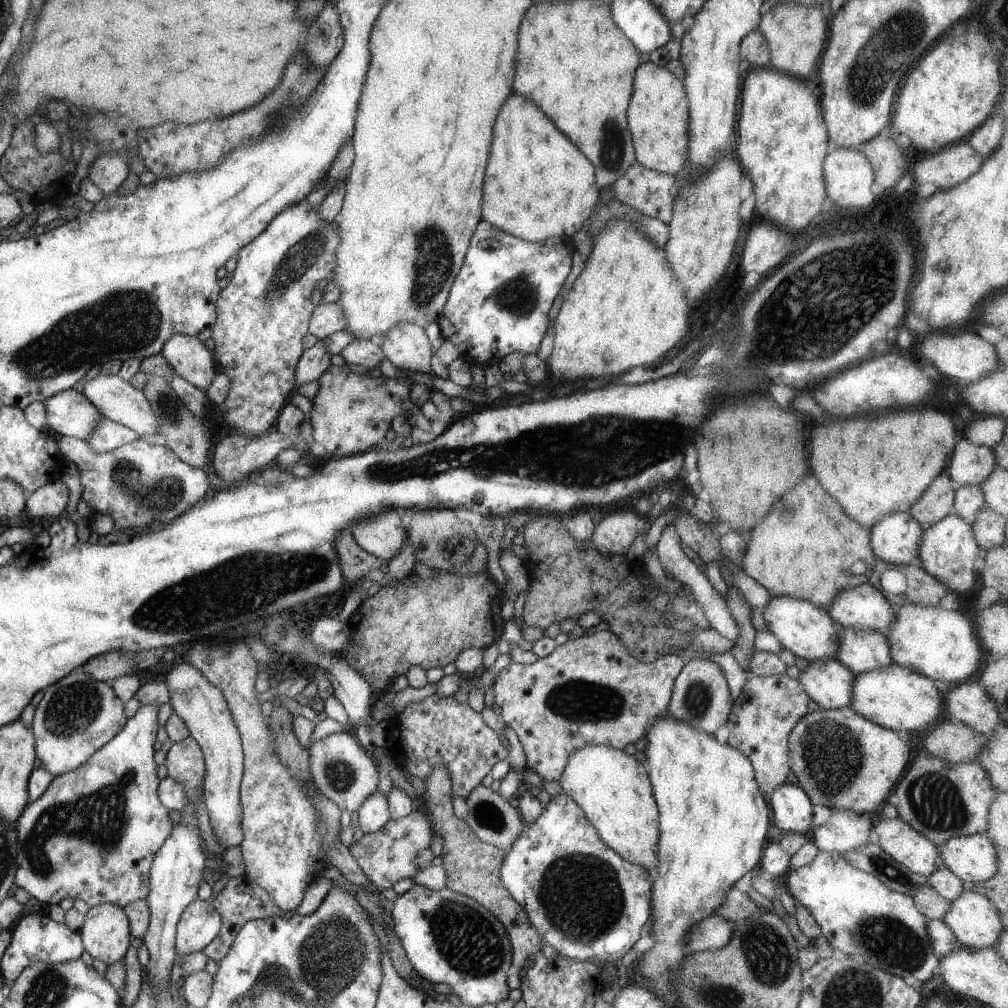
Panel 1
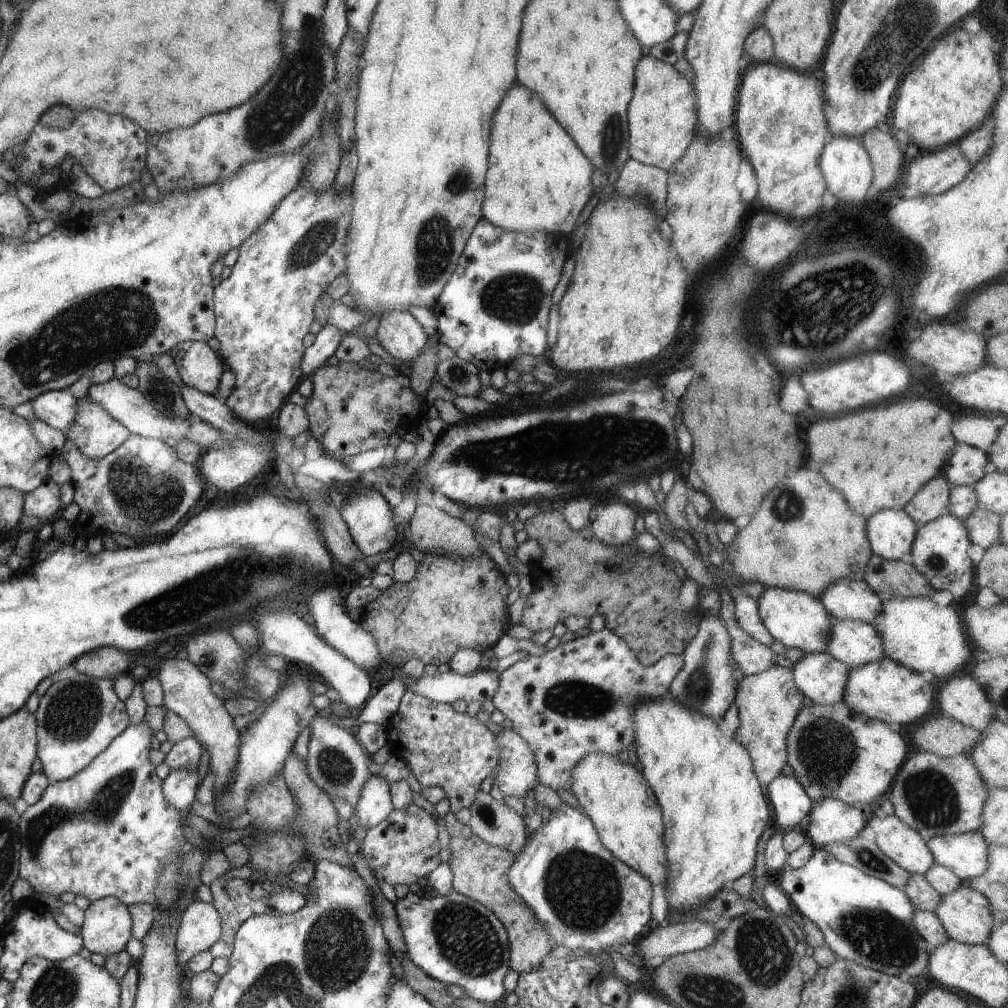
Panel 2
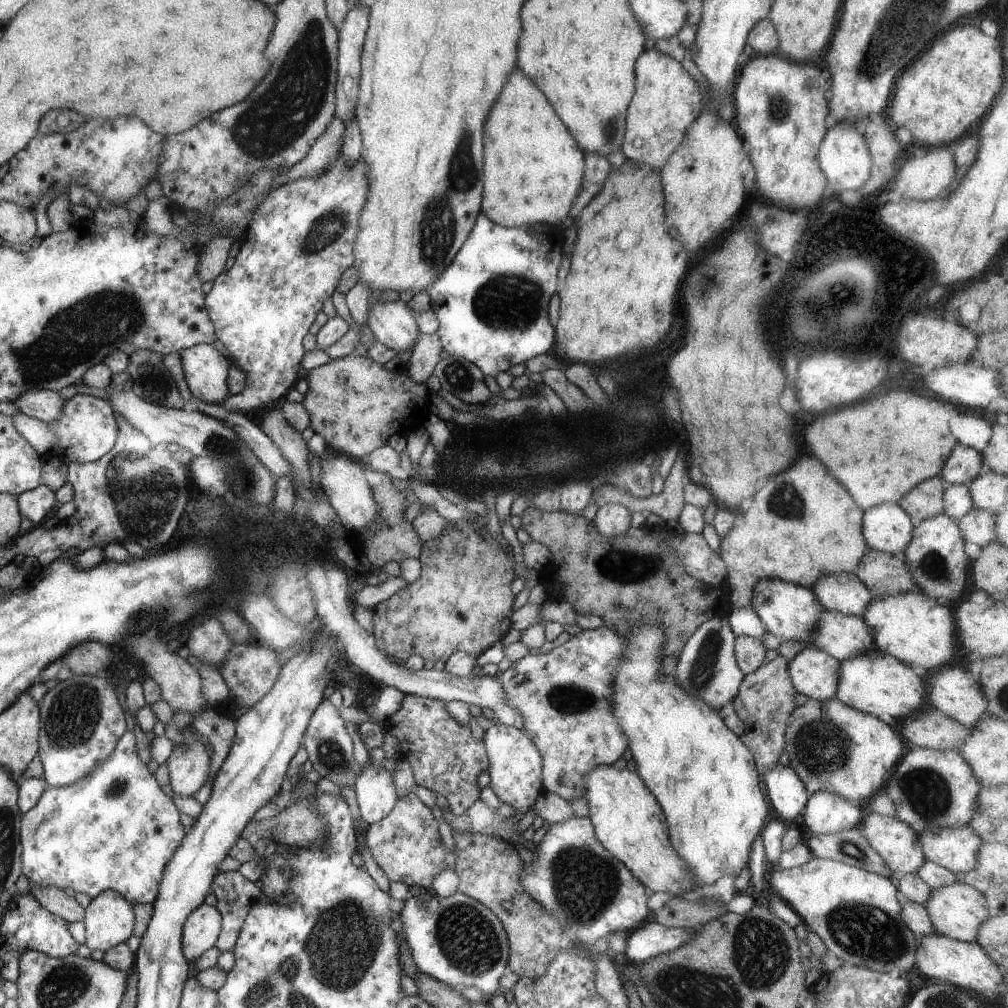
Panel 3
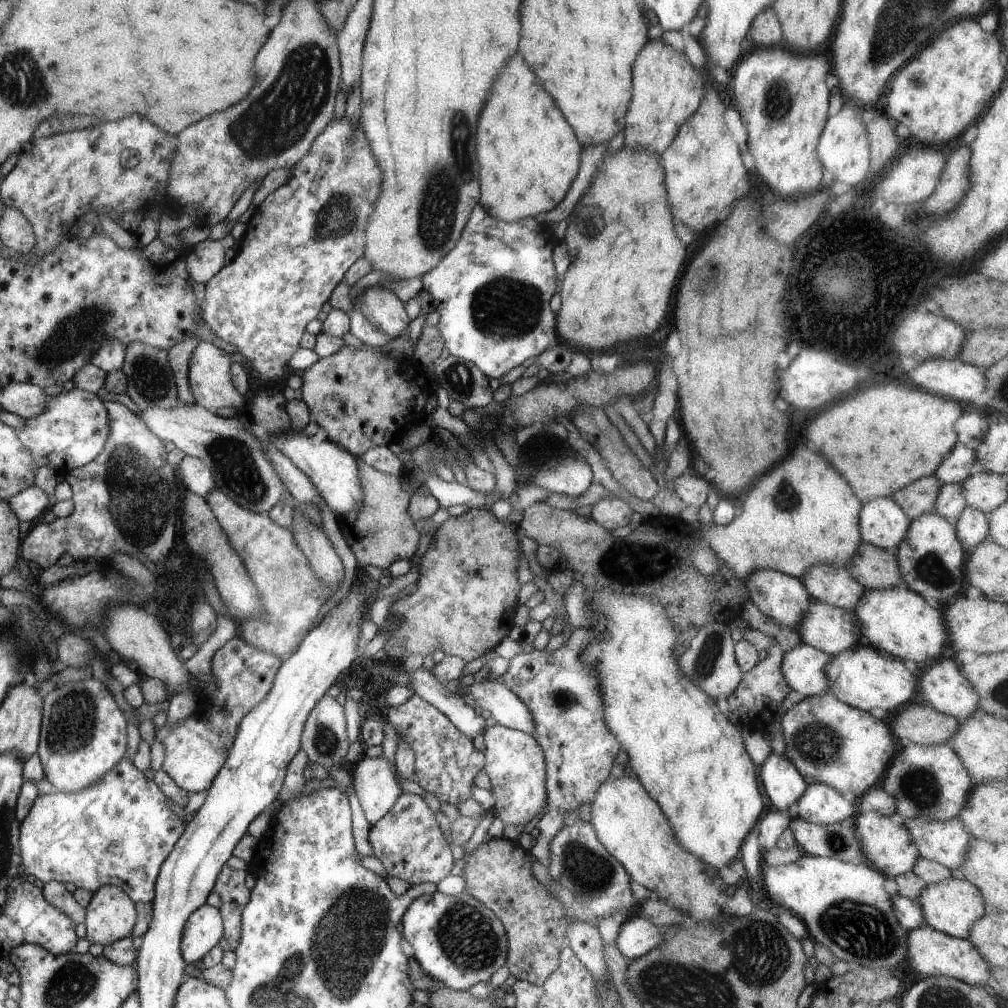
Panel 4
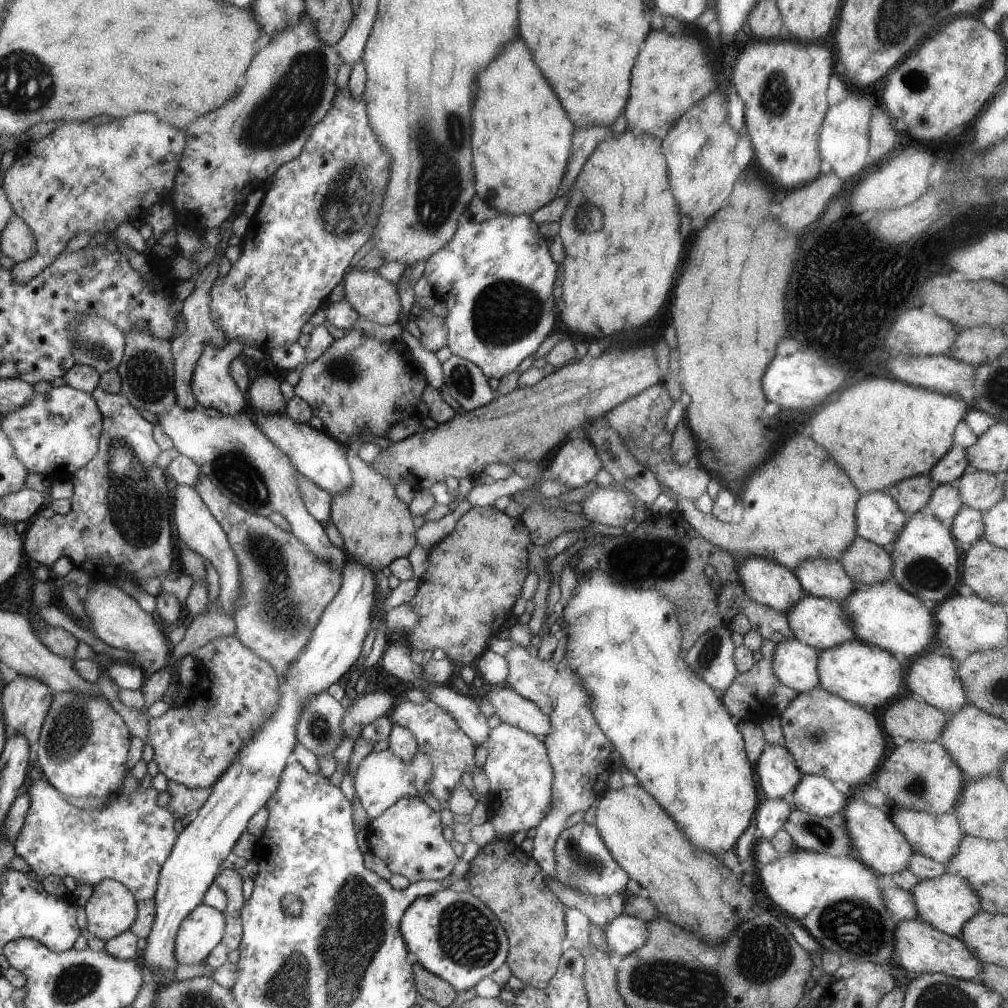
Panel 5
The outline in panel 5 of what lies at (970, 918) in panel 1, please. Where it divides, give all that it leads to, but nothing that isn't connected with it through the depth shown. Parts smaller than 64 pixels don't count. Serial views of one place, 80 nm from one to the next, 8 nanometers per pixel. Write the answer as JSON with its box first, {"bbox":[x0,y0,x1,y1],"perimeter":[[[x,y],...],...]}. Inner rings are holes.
{"bbox":[911,873,982,938],"perimeter":[[[949,873],[942,874],[940,878],[934,880],[924,880],[918,882],[911,892],[914,896],[914,904],[918,908],[918,917],[936,930],[944,932],[949,936],[960,938],[962,928],[970,918],[982,912],[980,898],[971,889],[971,885],[961,877]]]}

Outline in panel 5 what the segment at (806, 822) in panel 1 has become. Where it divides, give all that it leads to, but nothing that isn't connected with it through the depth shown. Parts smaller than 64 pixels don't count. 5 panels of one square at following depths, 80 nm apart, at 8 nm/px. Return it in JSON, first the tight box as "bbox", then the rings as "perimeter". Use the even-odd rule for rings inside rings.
{"bbox":[756,743,802,800],"perimeter":[[[769,743],[758,758],[756,776],[760,791],[770,800],[784,800],[786,794],[794,794],[802,780],[802,774],[785,746],[772,746]]]}

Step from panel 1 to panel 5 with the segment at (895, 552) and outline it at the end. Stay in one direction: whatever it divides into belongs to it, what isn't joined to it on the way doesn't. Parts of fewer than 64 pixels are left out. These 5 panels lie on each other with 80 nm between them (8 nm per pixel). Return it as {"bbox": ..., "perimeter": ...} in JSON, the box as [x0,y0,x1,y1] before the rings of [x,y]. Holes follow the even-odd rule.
{"bbox":[857,492,909,547],"perimeter":[[[870,492],[858,500],[857,537],[880,547],[894,543],[908,520],[909,517],[884,492]]]}

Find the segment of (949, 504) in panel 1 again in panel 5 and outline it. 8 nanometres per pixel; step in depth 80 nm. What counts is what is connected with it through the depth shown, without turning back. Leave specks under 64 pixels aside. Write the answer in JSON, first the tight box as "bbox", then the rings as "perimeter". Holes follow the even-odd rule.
{"bbox":[888,475,935,518],"perimeter":[[[929,475],[906,478],[904,482],[898,482],[888,488],[888,494],[896,502],[896,505],[909,518],[918,514],[924,506],[930,502],[930,496],[935,489]]]}

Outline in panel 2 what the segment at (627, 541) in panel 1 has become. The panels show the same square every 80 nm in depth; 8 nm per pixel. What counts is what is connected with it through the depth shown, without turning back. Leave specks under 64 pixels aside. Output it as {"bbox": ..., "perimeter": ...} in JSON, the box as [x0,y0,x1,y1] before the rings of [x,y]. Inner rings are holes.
{"bbox":[589,504,640,546],"perimeter":[[[603,504],[589,529],[593,537],[606,546],[630,544],[635,539],[635,522],[640,513],[626,504]]]}

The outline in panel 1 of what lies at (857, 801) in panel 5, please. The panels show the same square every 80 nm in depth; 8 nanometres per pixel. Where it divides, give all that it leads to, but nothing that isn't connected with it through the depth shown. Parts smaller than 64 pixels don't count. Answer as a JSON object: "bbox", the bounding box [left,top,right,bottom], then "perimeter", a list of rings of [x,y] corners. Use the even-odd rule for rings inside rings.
{"bbox":[873,817,946,877],"perimeter":[[[899,817],[882,819],[873,828],[878,834],[877,844],[907,870],[928,877],[946,868],[937,846]]]}

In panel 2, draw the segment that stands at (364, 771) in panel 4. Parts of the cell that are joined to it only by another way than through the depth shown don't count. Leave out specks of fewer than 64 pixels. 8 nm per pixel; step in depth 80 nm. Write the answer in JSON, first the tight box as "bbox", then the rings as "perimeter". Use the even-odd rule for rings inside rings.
{"bbox":[354,775,393,830],"perimeter":[[[374,775],[370,778],[370,782],[366,782],[366,786],[362,788],[362,794],[358,798],[354,811],[366,830],[378,826],[390,816],[393,804],[389,787],[388,780]]]}

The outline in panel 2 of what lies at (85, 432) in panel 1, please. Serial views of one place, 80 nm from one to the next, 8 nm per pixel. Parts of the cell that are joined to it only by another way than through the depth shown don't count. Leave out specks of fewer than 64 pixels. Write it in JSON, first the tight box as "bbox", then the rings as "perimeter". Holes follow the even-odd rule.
{"bbox":[30,389,81,430],"perimeter":[[[68,389],[50,391],[30,401],[36,418],[48,426],[61,430],[70,430],[81,413],[81,403],[78,398],[70,394]]]}

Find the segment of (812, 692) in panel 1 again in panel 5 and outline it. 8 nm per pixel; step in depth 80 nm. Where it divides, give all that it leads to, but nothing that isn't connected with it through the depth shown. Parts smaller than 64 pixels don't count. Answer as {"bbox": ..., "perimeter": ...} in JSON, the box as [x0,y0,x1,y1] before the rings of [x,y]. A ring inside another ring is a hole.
{"bbox":[772,639,820,694],"perimeter":[[[797,639],[786,640],[777,646],[772,668],[783,686],[798,694],[804,694],[820,686],[818,676],[820,651]]]}

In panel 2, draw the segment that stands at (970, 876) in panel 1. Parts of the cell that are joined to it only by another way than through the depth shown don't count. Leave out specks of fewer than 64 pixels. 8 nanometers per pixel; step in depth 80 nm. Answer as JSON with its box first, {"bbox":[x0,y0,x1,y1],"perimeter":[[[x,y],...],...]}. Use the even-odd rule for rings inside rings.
{"bbox":[926,832,990,880],"perimeter":[[[980,832],[930,838],[926,844],[934,856],[934,863],[948,868],[962,880],[978,878],[988,870],[990,844]]]}

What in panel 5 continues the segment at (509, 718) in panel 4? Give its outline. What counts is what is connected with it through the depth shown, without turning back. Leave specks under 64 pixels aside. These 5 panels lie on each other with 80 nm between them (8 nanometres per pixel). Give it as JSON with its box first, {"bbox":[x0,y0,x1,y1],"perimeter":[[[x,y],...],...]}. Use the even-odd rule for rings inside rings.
{"bbox":[476,685,550,741],"perimeter":[[[507,685],[494,686],[488,694],[476,695],[480,700],[488,700],[494,708],[494,714],[500,718],[500,722],[512,724],[520,730],[524,730],[536,736],[540,741],[548,736],[550,732],[550,720],[542,713],[542,710],[520,697],[512,688]]]}

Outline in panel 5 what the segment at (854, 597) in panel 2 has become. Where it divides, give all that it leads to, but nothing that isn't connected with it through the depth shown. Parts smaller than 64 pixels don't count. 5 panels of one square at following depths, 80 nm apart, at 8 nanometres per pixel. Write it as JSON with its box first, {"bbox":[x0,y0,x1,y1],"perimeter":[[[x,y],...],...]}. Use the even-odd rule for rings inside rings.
{"bbox":[793,558,854,604],"perimeter":[[[808,558],[793,570],[806,595],[834,600],[842,604],[854,592],[854,580],[836,560]]]}

